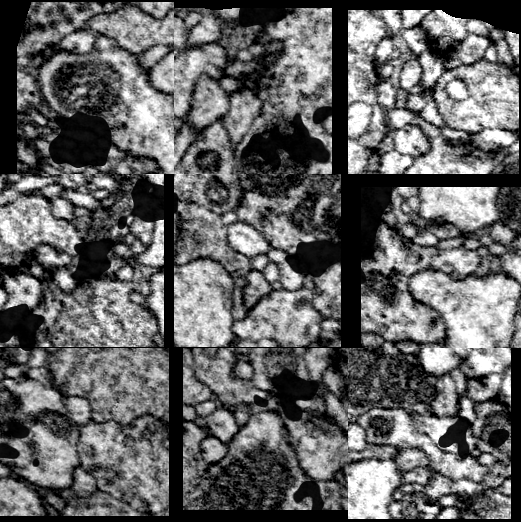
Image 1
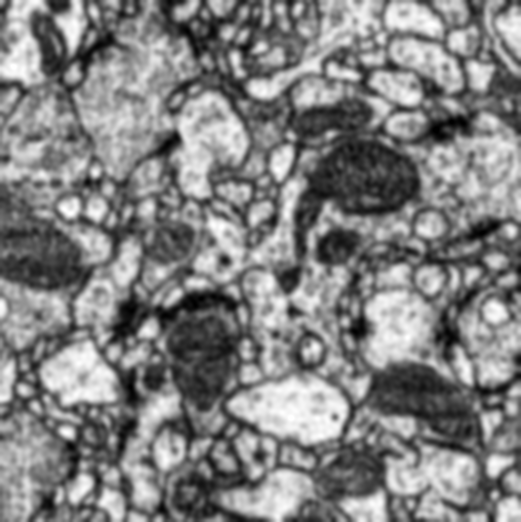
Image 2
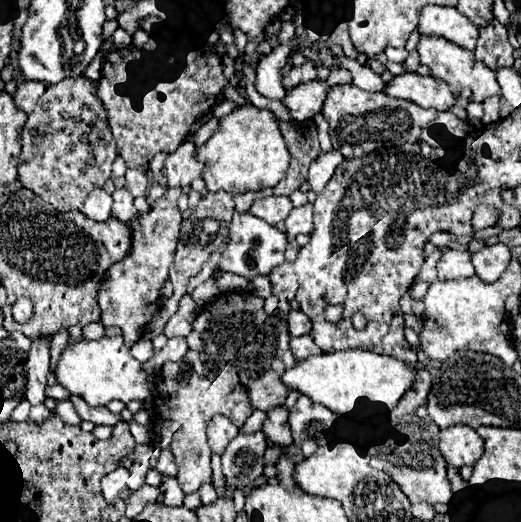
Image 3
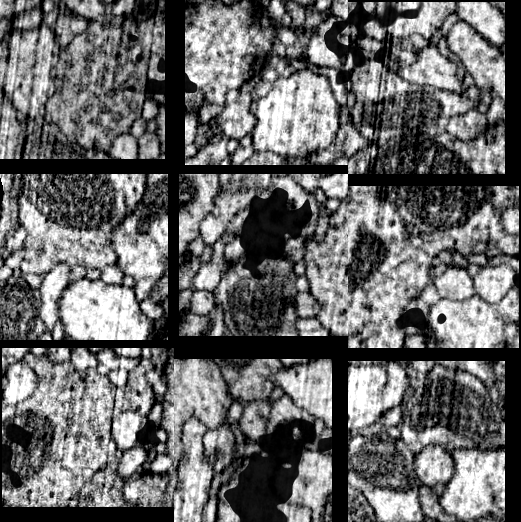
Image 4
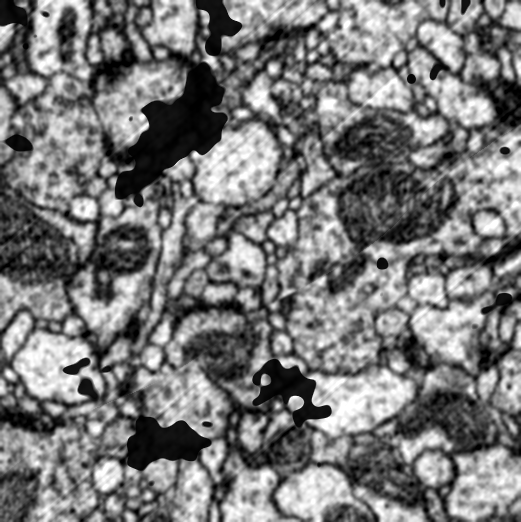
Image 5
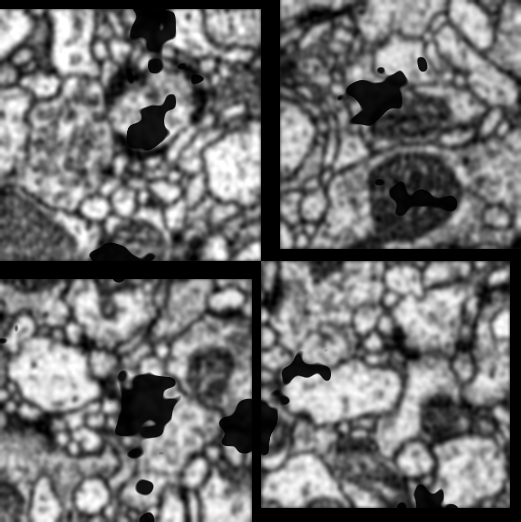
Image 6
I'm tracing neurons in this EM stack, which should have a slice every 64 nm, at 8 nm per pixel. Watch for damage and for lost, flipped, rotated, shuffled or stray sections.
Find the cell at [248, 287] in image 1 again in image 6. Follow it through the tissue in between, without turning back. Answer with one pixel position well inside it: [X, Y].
[288, 208]

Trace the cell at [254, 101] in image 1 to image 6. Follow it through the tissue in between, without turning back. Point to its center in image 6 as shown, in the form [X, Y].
[459, 138]

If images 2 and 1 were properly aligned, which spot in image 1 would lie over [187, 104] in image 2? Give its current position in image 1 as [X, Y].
[156, 308]

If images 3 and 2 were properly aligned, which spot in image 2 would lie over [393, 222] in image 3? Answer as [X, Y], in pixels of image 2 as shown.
[335, 229]

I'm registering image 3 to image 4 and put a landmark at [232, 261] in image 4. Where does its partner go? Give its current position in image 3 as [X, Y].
[204, 304]

